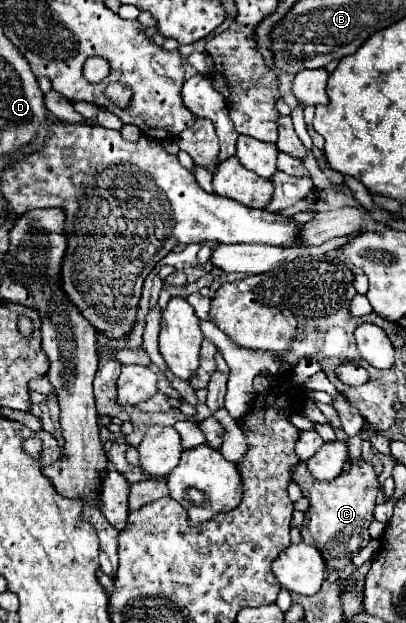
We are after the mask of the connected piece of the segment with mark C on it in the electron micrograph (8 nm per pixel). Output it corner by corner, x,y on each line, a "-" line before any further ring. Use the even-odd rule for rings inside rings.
358,459
358,463
352,463
350,471
346,475
340,475
332,481
316,481
308,469
306,463
298,463
294,469
294,481
302,487
304,495
310,499
310,509
306,511
304,523
302,523
302,539
308,545
314,545
322,559
326,561
328,571
342,571
352,563
352,557
362,551
368,541
368,525
372,523
374,505
376,505
376,491
378,491
378,479
376,471
370,463

